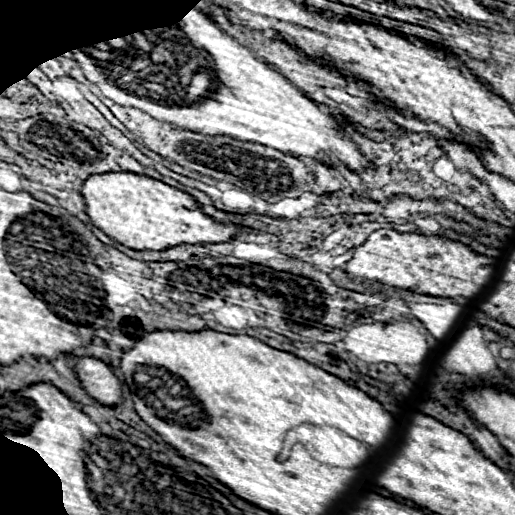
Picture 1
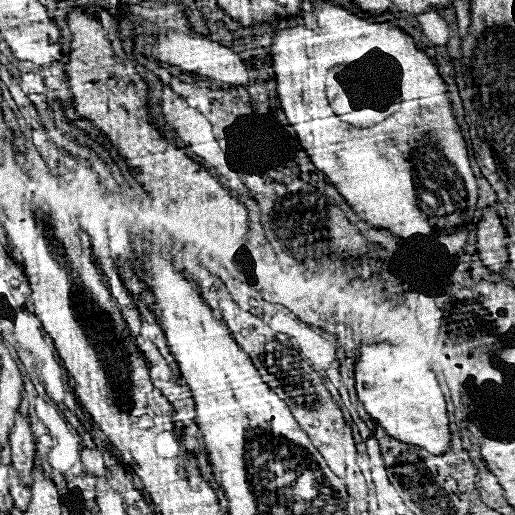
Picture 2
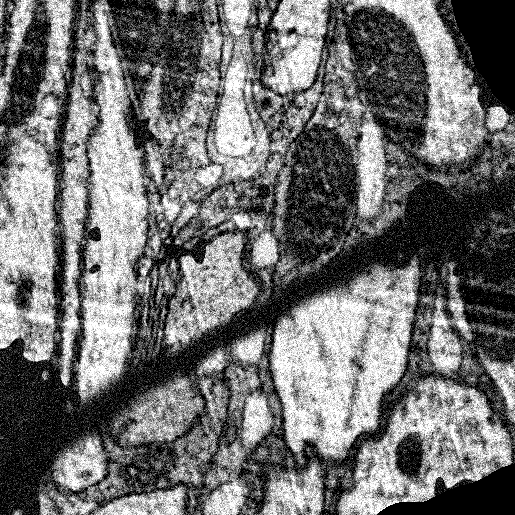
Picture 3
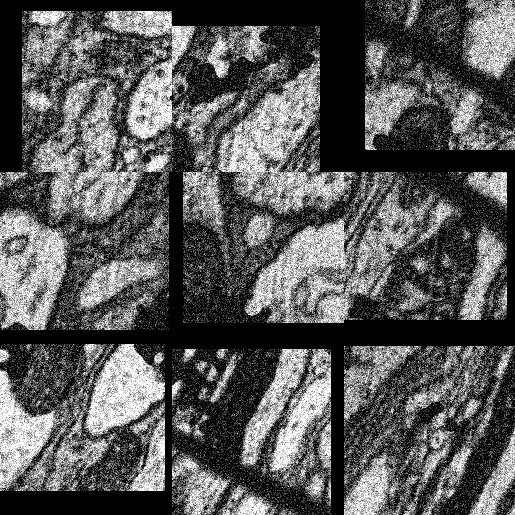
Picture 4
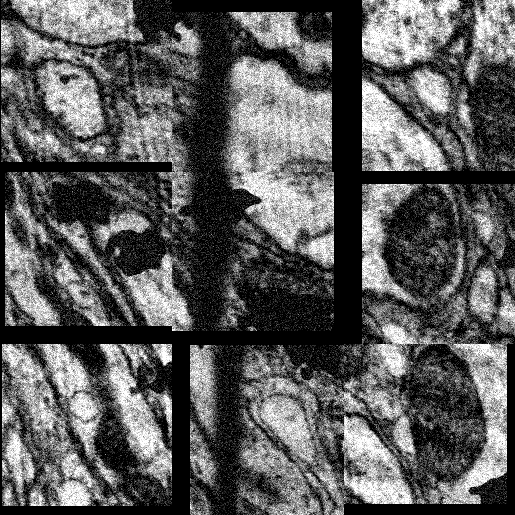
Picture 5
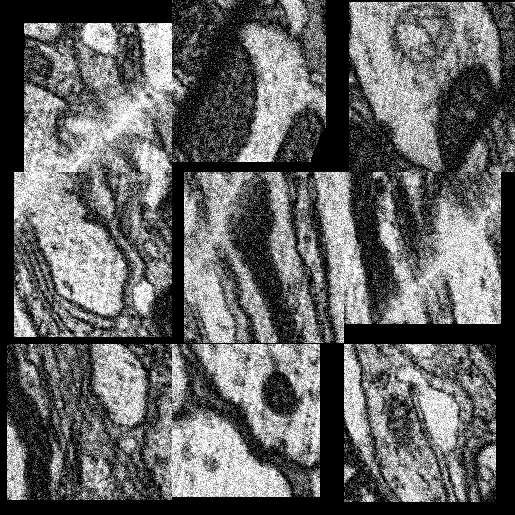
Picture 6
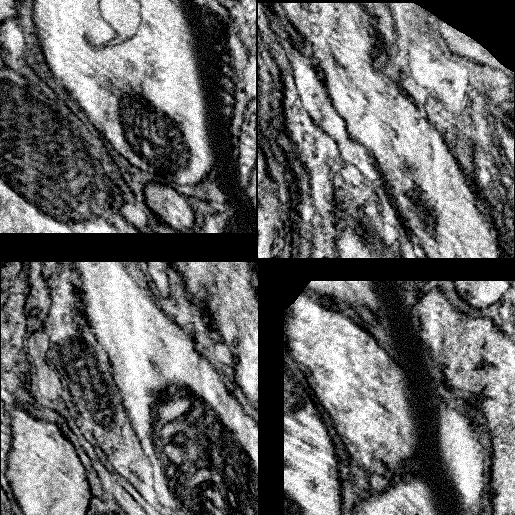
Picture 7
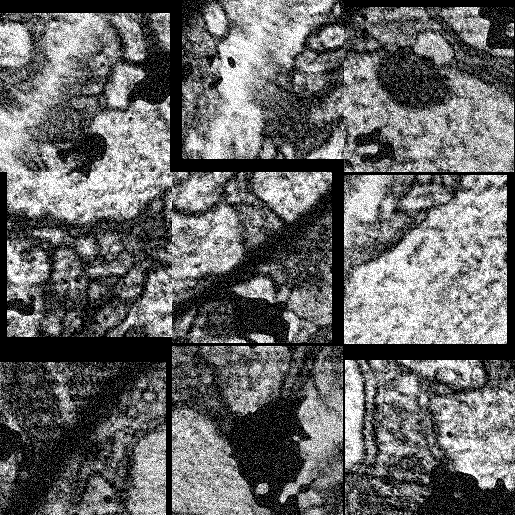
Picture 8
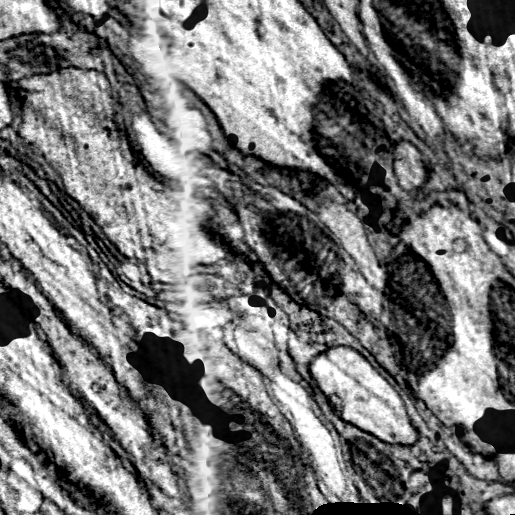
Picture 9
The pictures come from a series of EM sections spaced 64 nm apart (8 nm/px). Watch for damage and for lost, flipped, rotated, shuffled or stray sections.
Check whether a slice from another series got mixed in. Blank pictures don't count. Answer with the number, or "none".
8

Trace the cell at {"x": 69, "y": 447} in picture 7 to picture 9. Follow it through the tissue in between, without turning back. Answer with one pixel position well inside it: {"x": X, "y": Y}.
{"x": 358, "y": 394}

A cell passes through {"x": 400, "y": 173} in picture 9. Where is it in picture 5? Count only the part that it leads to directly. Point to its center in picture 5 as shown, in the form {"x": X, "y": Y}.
{"x": 483, "y": 291}

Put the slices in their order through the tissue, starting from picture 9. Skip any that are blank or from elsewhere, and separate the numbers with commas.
9, 3, 5, 6, 4, 2, 7, 1

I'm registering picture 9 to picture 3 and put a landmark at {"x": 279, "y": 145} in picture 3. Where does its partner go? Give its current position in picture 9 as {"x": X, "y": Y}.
{"x": 288, "y": 310}

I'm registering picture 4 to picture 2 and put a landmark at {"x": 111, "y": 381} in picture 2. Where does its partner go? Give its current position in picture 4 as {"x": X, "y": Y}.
{"x": 228, "y": 445}

